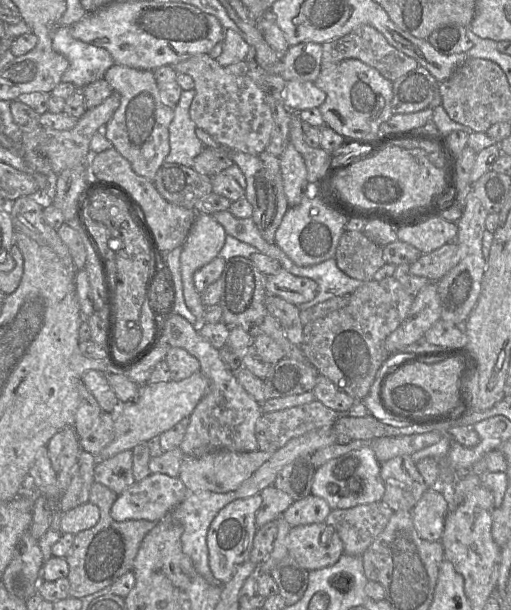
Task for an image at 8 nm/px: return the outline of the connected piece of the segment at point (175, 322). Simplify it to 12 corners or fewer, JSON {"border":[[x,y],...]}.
{"border":[[174,308],[163,343],[200,363],[209,389],[180,450],[259,450],[263,413],[220,352]]}

